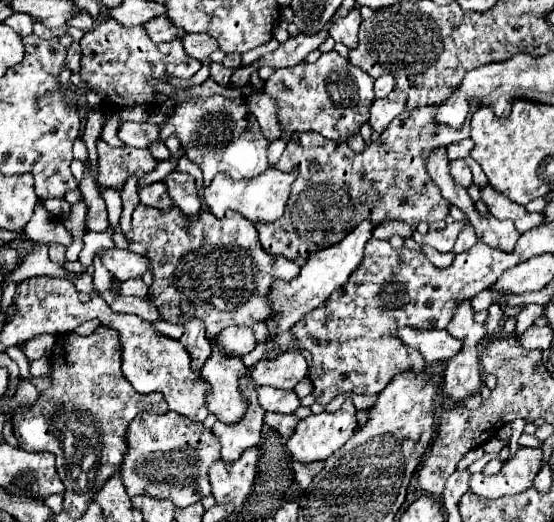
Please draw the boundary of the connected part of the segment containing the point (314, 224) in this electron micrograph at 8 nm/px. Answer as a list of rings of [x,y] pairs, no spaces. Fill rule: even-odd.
[[[470,100],[470,114],[460,130],[438,124],[434,120],[438,108],[440,104],[430,104],[416,108],[414,112],[402,112],[402,116],[382,132],[382,144],[372,140],[362,152],[350,150],[346,142],[326,140],[318,132],[292,134],[276,166],[282,170],[296,168],[298,178],[292,184],[284,216],[272,224],[256,224],[262,248],[272,256],[284,256],[302,266],[310,252],[334,242],[336,232],[350,232],[350,224],[356,226],[362,220],[368,220],[374,226],[390,216],[412,226],[418,222],[432,224],[444,220],[450,214],[450,202],[442,198],[438,186],[426,176],[422,160],[430,148],[448,146],[470,136],[470,116],[476,112],[478,100]],[[308,160],[318,160],[316,174],[308,170]]]

